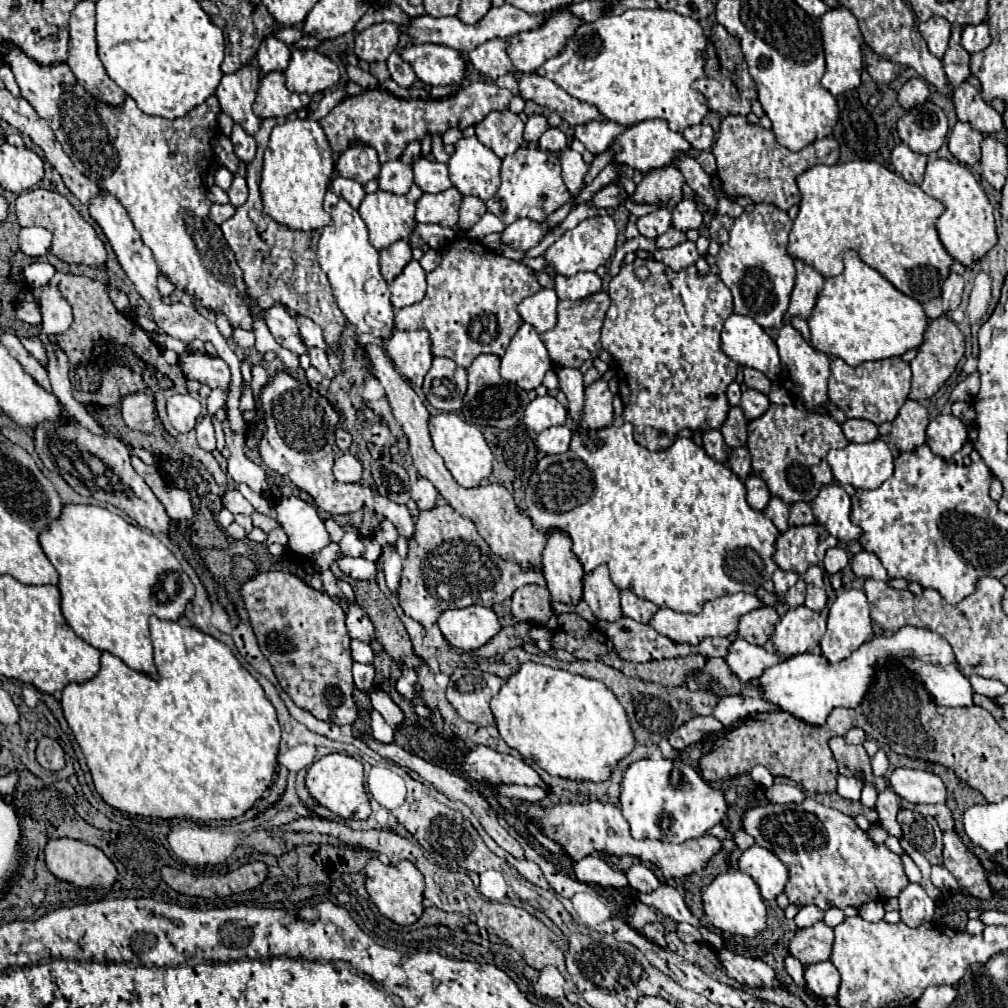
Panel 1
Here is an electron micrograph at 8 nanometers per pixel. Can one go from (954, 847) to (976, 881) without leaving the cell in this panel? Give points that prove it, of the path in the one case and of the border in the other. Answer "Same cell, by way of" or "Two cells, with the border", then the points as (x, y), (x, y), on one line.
Same cell, by way of (969, 862)

